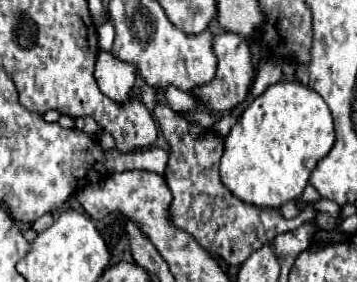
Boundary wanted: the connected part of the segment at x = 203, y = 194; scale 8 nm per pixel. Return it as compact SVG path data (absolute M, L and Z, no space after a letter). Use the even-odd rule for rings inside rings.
M157 104L153 116L157 118L163 136L171 146L163 178L173 194L173 224L191 234L213 256L221 256L229 266L241 266L255 250L275 236L295 230L319 216L315 208L305 206L297 218L287 220L277 208L257 208L241 202L223 186L219 178L219 162L223 156L223 138L219 134L177 116L167 104Z

